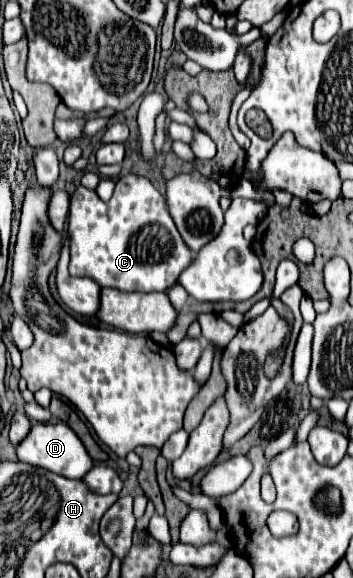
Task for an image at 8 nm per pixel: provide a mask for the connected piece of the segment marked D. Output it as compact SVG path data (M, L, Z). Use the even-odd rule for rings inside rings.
M32 423L30 433L16 445L16 455L22 463L48 469L68 479L82 479L92 467L92 459L86 453L82 441L66 423Z

